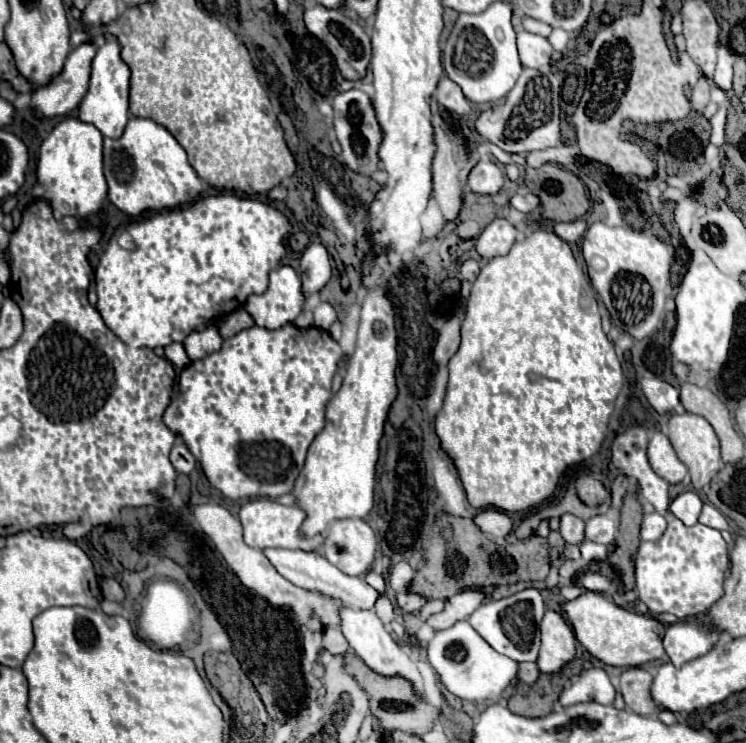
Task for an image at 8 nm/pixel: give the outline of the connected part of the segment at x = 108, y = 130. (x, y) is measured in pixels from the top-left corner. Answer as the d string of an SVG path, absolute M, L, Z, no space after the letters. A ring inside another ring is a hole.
M108 36L108 40L98 46L96 58L92 60L92 76L90 76L90 88L78 108L78 118L82 122L88 122L96 126L102 136L108 138L120 138L124 132L124 126L128 122L128 82L130 82L130 70L120 58L120 44L114 36Z

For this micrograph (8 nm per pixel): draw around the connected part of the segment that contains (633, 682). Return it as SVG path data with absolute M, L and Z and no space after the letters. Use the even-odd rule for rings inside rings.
M642 668L624 670L620 676L620 694L624 696L626 708L642 716L654 714L658 706L652 700L650 686L652 686L652 674L648 670Z

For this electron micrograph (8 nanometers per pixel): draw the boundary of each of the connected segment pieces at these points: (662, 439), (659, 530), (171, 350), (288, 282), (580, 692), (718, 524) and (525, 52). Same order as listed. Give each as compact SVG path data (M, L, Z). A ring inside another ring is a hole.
M662 432L652 434L652 438L648 442L648 460L650 460L650 466L654 468L654 472L670 484L682 482L682 478L688 472L688 468L678 460L668 436Z
M658 512L646 514L642 522L642 540L658 540L666 530L666 518Z
M178 342L168 344L168 346L164 348L164 354L166 354L166 358L168 358L174 366L178 366L178 368L184 368L186 364L190 364L190 358L186 356L182 344L178 344Z
M292 266L272 270L268 290L260 296L250 296L244 304L254 322L268 330L292 324L302 312L302 306L304 296L300 290L300 278Z
M592 668L580 674L580 678L560 694L560 704L570 706L578 702L600 702L612 704L616 696L616 688L612 686L608 674L600 668Z
M704 504L698 522L704 524L704 526L710 526L710 528L714 528L714 530L720 530L720 532L728 528L726 518L724 518L724 516L722 516L722 514L712 506L712 504Z
M518 30L516 32L516 44L518 44L518 54L520 54L520 62L526 68L542 68L550 62L552 56L552 46L546 38L530 34L526 30Z

